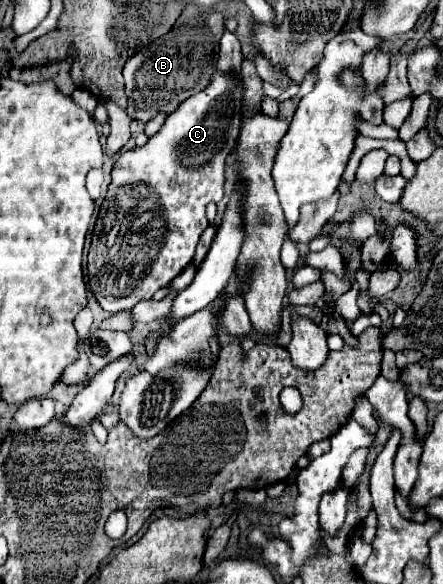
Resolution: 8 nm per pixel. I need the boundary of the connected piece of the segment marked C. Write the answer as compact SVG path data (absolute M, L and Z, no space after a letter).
M217 71L209 87L183 101L167 117L159 133L149 137L143 147L125 151L115 161L111 171L113 179L101 203L87 255L89 287L103 311L117 313L133 309L139 301L151 299L155 291L167 287L193 261L199 237L209 225L205 205L223 197L225 157L233 151L235 139L239 137L243 93L245 85L241 79Z

